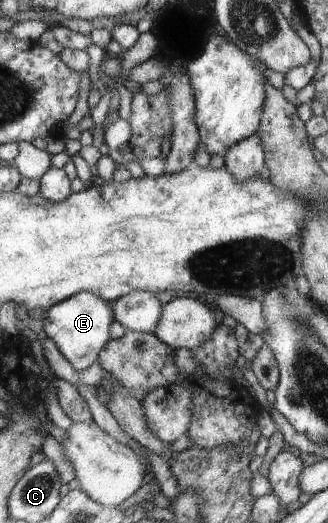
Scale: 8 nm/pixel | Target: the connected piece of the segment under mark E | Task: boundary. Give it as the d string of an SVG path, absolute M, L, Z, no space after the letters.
M80 292L71 298L53 305L46 314L43 330L54 340L60 353L78 372L98 361L104 346L111 341L110 326L115 322L113 304L98 294Z

